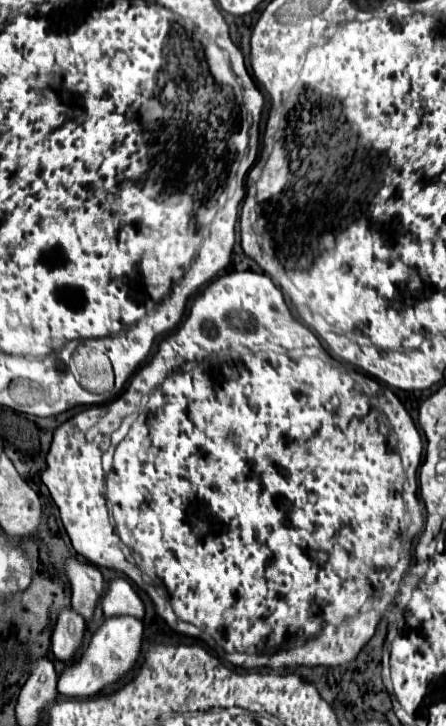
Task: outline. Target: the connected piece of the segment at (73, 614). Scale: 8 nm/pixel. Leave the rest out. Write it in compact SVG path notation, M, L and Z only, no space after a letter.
M65 607L57 617L51 637L51 651L55 653L55 657L61 661L69 661L75 655L77 647L81 645L83 631L85 619L71 607Z

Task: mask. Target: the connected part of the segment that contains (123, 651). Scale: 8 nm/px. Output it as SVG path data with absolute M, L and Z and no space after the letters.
M115 615L107 617L101 627L93 633L89 647L83 651L83 655L77 661L71 661L65 665L63 673L59 675L57 691L67 697L91 697L99 693L105 685L115 683L123 673L127 673L141 649L143 639L143 623L137 617L129 615Z

